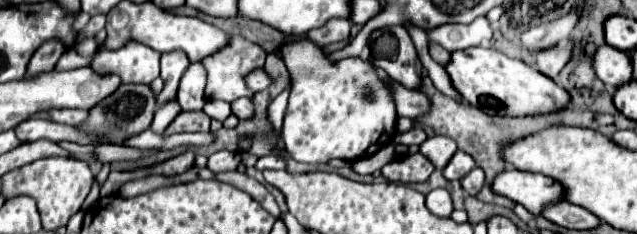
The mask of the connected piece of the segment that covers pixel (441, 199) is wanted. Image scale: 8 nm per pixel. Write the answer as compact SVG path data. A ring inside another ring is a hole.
M433 189L427 195L427 207L437 217L451 217L453 213L453 201L447 189Z

